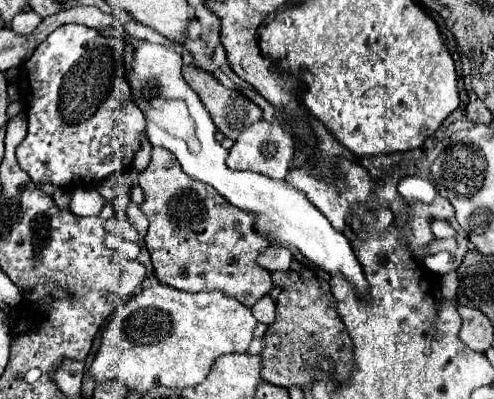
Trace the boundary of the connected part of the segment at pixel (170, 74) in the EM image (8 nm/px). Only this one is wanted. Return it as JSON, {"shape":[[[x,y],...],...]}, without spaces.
{"shape":[[[143,41],[135,49],[135,61],[133,61],[133,71],[131,71],[131,93],[135,105],[143,111],[149,129],[147,137],[153,147],[163,147],[169,149],[181,169],[193,177],[199,179],[207,185],[211,185],[219,195],[223,195],[229,203],[235,207],[249,211],[257,215],[255,227],[259,233],[267,235],[271,243],[277,245],[293,245],[297,247],[313,265],[325,269],[329,275],[341,275],[349,283],[355,285],[355,291],[359,297],[367,297],[367,281],[363,275],[363,269],[345,239],[343,233],[335,231],[327,217],[317,211],[311,201],[295,191],[295,187],[287,187],[285,181],[273,181],[267,179],[265,175],[253,173],[253,171],[233,171],[225,165],[227,159],[227,149],[215,139],[215,125],[203,107],[199,95],[185,83],[181,75],[183,59],[179,49],[175,47],[165,47],[165,45],[155,45]]]}

